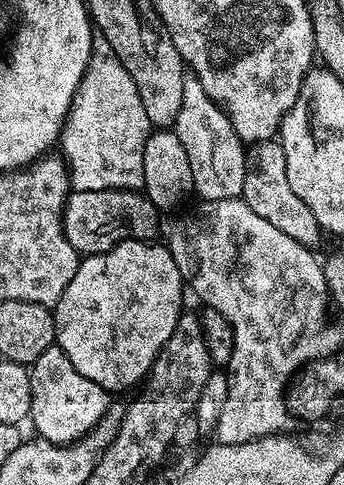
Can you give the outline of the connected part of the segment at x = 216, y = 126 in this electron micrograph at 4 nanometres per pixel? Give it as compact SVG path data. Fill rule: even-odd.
M187 77L184 81L184 97L180 100L180 113L172 130L188 153L194 182L193 194L199 195L199 200L211 203L241 196L244 189L247 148L221 105L212 101L212 97L208 97L204 85L200 85L196 78Z

